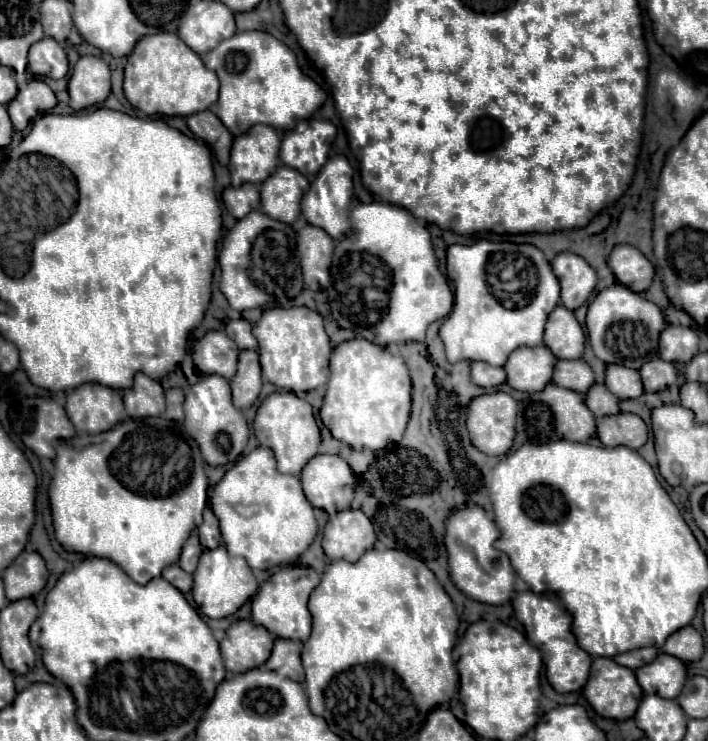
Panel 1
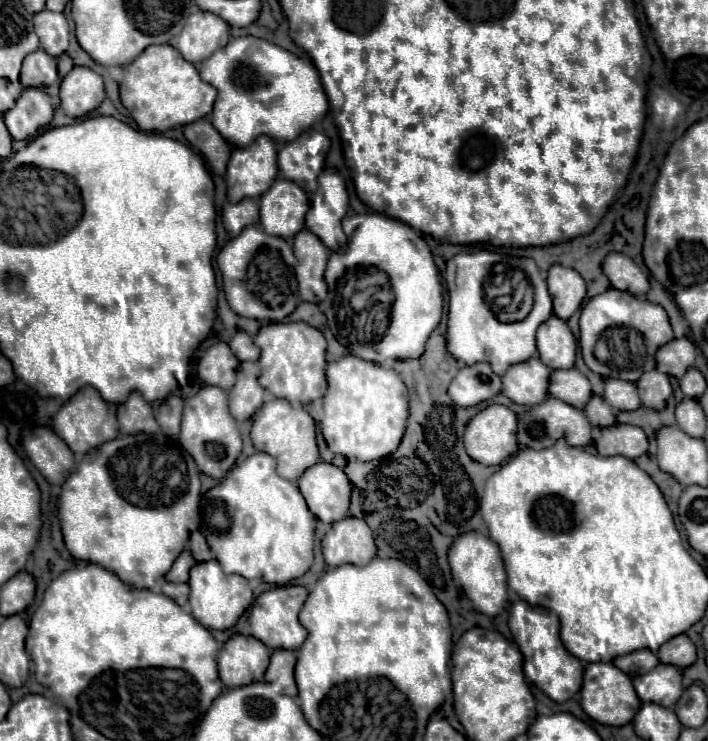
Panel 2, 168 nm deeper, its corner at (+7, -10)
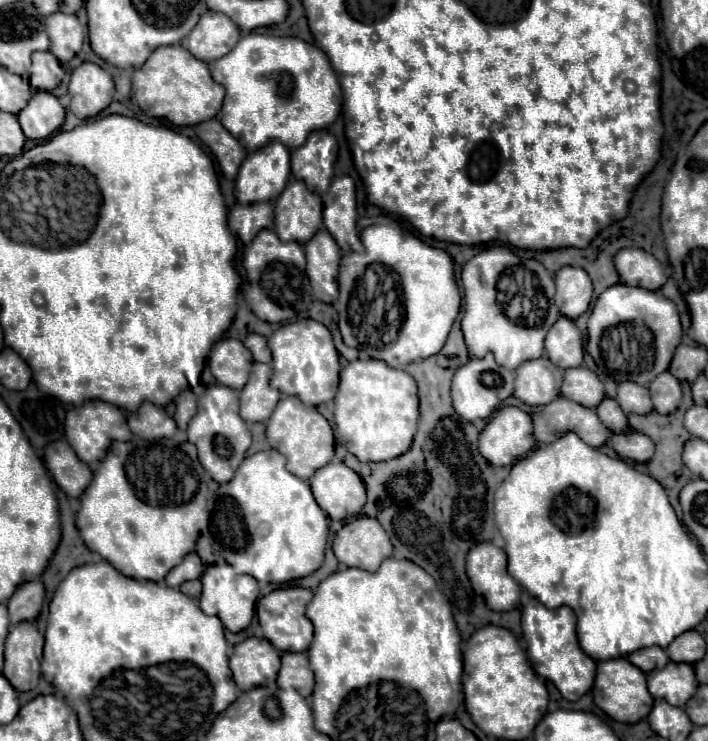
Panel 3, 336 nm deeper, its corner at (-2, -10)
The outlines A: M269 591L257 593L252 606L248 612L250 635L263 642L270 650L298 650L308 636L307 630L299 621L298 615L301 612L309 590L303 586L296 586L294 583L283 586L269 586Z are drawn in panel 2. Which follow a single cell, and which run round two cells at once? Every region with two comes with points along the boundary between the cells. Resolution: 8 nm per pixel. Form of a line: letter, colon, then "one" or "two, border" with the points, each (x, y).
A: one

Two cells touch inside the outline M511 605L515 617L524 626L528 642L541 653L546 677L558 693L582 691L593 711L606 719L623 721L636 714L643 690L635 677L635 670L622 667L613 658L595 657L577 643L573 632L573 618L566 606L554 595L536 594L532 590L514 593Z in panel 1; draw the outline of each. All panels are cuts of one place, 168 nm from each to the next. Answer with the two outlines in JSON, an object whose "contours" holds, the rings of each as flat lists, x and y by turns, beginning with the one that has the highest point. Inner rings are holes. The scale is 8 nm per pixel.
{"contours":[[[532,590,514,593,511,605,515,617,524,626,528,642,541,653,546,677,558,693,582,691,590,677,593,656,577,643,573,632,573,618,566,606,554,595,536,594]],[[595,657,593,658,590,677,583,687,583,696,591,705,593,711,606,719,617,719,623,721,630,719,636,714,640,705,640,700,644,696,643,690,635,677,635,670,622,667,614,662,613,658]]]}

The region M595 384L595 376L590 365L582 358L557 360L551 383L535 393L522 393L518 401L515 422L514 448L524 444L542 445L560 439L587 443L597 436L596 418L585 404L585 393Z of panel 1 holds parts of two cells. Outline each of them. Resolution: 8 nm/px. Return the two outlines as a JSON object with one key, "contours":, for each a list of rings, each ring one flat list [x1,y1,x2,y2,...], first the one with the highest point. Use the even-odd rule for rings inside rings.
{"contours":[[[582,358,575,360,557,360,554,365,551,383,585,394,595,384,595,376,590,365]],[[549,383,545,389,538,392,524,392,520,395,515,422,514,448,524,444,542,445,560,439,587,443,593,436,597,436,595,420,594,414,586,407,585,394]]]}

